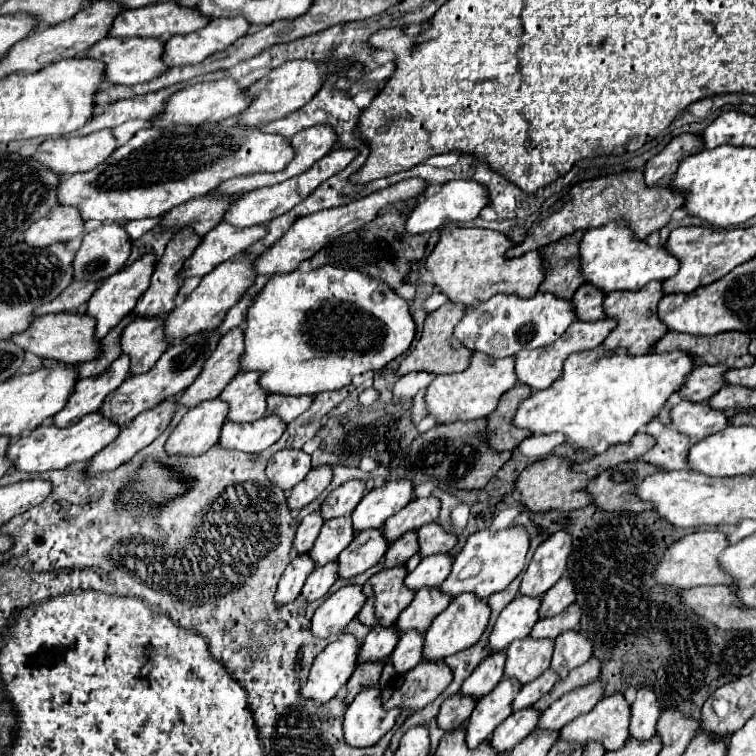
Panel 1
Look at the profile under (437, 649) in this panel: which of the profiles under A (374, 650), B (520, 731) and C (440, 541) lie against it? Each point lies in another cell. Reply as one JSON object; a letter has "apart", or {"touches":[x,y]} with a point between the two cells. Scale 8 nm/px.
{"A":"apart","B":"apart","C":"apart"}

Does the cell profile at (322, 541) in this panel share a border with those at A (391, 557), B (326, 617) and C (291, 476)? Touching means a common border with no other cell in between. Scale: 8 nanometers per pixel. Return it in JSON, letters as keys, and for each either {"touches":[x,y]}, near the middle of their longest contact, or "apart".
{"A":"apart","B":"apart","C":"apart"}

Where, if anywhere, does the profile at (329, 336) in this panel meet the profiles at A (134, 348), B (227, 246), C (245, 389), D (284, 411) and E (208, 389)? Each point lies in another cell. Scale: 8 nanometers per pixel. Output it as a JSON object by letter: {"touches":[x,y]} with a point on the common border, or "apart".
{"A":"apart","B":"apart","C":{"touches":[259,379]},"D":{"touches":[291,395]},"E":{"touches":[244,348]}}

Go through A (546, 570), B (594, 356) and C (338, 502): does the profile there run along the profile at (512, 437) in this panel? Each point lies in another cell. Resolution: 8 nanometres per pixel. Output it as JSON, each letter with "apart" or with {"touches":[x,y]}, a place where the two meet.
{"A":"apart","B":{"touches":[516,412]},"C":"apart"}

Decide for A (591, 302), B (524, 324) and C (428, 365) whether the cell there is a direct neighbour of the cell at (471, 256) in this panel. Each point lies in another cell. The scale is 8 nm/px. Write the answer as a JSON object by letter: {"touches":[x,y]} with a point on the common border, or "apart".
{"A":"apart","B":{"touches":[509,292]},"C":{"touches":[457,302]}}

